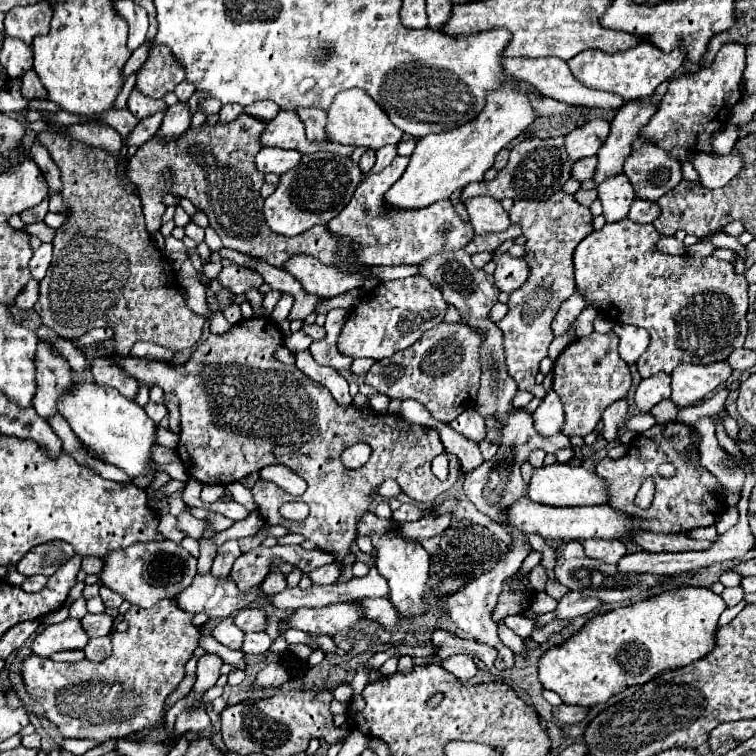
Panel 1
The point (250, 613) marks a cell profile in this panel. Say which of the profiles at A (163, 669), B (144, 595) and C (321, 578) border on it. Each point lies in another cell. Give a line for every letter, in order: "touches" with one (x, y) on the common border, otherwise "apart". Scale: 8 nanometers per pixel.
A: apart
B: apart
C: apart

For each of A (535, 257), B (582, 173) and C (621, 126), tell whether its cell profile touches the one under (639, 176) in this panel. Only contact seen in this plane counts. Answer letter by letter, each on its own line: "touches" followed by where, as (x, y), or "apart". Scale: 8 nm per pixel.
A: apart
B: apart
C: touches (625, 160)

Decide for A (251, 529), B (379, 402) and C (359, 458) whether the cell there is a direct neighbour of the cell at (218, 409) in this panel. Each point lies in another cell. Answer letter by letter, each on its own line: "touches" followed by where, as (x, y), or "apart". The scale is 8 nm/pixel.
A: touches (261, 516)
B: touches (376, 412)
C: touches (350, 446)

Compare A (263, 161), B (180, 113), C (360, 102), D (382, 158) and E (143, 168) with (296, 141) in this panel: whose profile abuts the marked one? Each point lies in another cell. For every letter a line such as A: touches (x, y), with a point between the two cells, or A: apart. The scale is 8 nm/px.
A: touches (284, 148)
B: apart
C: touches (341, 143)
D: apart
E: touches (261, 134)

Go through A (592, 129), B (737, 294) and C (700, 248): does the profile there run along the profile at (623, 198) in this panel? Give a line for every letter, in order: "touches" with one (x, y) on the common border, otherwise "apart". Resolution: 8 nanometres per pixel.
A: apart
B: touches (616, 220)
C: apart

